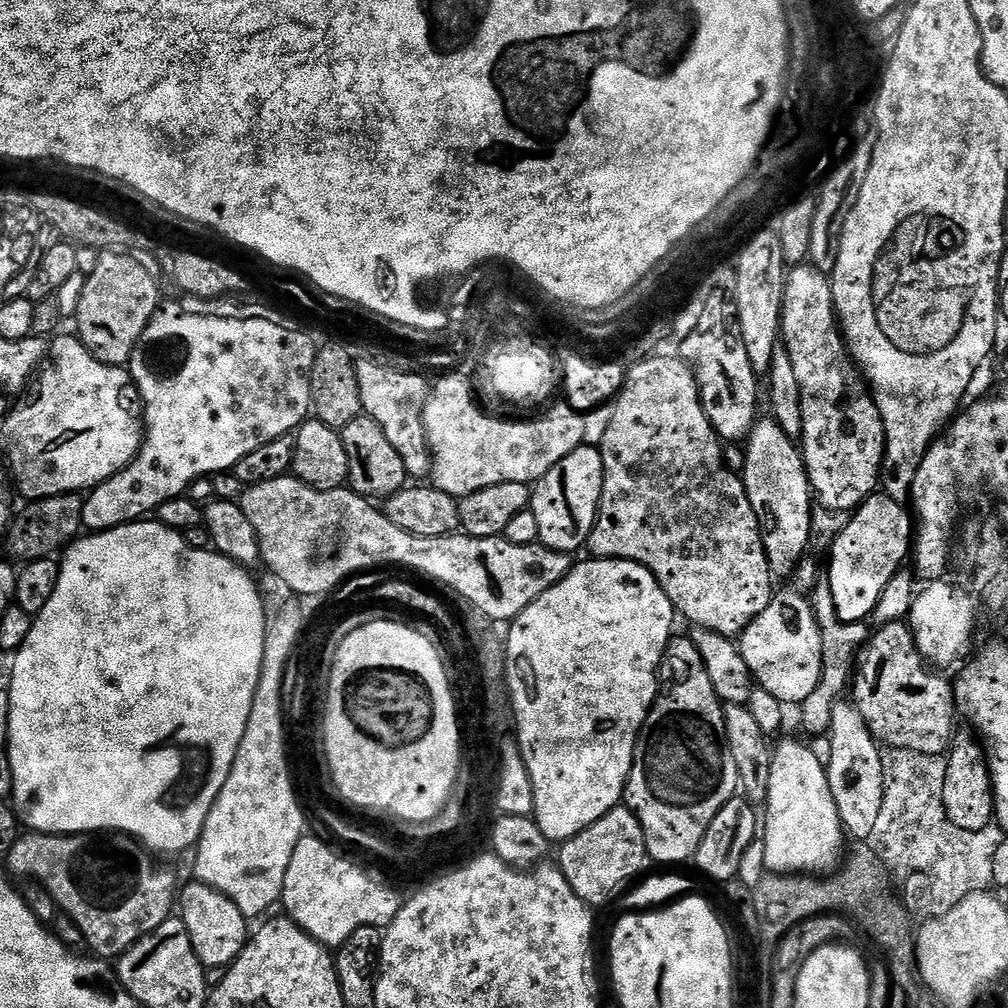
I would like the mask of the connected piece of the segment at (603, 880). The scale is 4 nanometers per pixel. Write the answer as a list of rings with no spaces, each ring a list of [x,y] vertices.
[[[626,806],[610,810],[602,818],[598,818],[594,826],[586,826],[586,830],[582,830],[574,838],[563,841],[559,848],[558,867],[562,870],[566,882],[570,882],[570,890],[574,890],[574,894],[578,894],[578,898],[582,898],[582,902],[589,906],[610,903],[620,891],[623,893],[641,875],[639,872],[644,867],[649,867],[650,864],[642,826],[636,815]]]

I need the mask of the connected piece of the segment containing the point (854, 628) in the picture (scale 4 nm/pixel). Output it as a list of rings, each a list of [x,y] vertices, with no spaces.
[[[826,578],[817,579],[815,587],[812,589],[813,608],[815,618],[819,626],[820,634],[820,660],[821,671],[818,686],[800,705],[802,711],[802,726],[812,736],[825,737],[829,726],[832,725],[833,707],[841,699],[840,694],[847,691],[857,652],[863,647],[865,641],[869,639],[872,628],[869,623],[860,621],[858,623],[844,623],[838,618],[834,607],[833,591],[830,590],[829,582]]]

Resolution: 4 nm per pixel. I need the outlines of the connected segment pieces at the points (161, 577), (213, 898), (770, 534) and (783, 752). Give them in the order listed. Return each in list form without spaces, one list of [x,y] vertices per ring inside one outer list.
[[[145,518],[136,520],[132,524],[123,524],[117,528],[108,528],[104,532],[94,532],[81,535],[72,541],[67,548],[63,549],[62,557],[59,561],[60,577],[58,586],[46,602],[46,606],[33,619],[30,638],[15,653],[12,664],[12,681],[6,684],[10,694],[10,734],[8,735],[8,746],[6,754],[10,758],[10,770],[14,770],[14,790],[10,800],[14,805],[14,811],[23,827],[33,832],[48,832],[51,836],[75,836],[77,834],[123,834],[132,837],[133,840],[144,845],[149,852],[164,856],[176,856],[179,852],[195,849],[199,840],[206,818],[222,790],[226,786],[226,778],[234,766],[234,758],[238,754],[238,746],[242,742],[242,734],[246,734],[246,722],[250,722],[250,710],[254,706],[254,694],[258,686],[258,678],[262,670],[262,658],[264,657],[264,637],[266,635],[266,617],[264,618],[264,600],[260,597],[260,592],[256,589],[254,581],[248,577],[247,567],[235,564],[232,560],[227,560],[215,550],[198,550],[184,541],[181,533],[161,524],[159,519]]]
[[[199,882],[191,883],[179,889],[179,919],[184,921],[190,934],[190,942],[194,946],[194,954],[198,954],[200,963],[205,969],[214,967],[227,969],[248,943],[249,921],[242,914],[242,910],[238,910],[238,906],[234,906],[234,902],[230,902],[230,898],[226,898],[218,890]]]
[[[761,419],[753,428],[746,441],[742,479],[750,506],[754,506],[754,514],[758,514],[769,566],[777,577],[791,577],[797,565],[805,559],[804,551],[810,548],[814,497],[797,441],[785,434],[775,420]]]
[[[783,740],[772,753],[768,813],[762,816],[765,866],[772,874],[824,874],[841,863],[846,843],[838,806],[830,794],[828,769],[806,745]]]

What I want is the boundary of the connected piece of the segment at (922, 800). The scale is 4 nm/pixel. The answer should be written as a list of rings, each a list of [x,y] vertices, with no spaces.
[[[888,748],[883,753],[884,757],[884,797],[882,798],[882,814],[878,814],[878,823],[874,826],[874,834],[871,838],[871,843],[875,845],[876,852],[884,860],[884,864],[891,872],[891,875],[896,878],[905,878],[912,874],[926,874],[930,878],[933,886],[933,897],[939,897],[944,900],[944,896],[948,896],[948,900],[957,900],[962,902],[970,894],[982,892],[993,887],[992,879],[994,878],[994,853],[998,851],[998,846],[1002,846],[1002,842],[1006,838],[1006,834],[998,826],[989,826],[971,832],[970,830],[962,830],[958,826],[954,826],[954,822],[950,822],[950,818],[946,814],[946,806],[942,798],[942,790],[946,790],[946,766],[947,759],[943,755],[931,756],[930,754],[922,754],[914,750],[902,750],[901,748]]]

